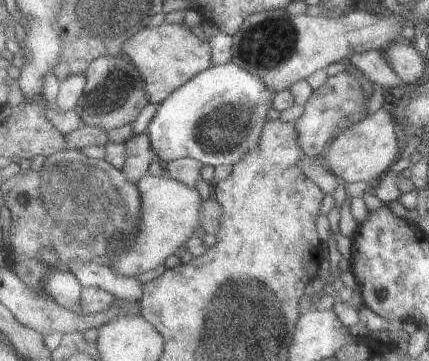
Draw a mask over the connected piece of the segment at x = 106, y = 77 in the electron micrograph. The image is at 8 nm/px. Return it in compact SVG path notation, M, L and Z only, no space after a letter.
M125 54L100 57L87 70L87 87L76 110L86 125L101 126L107 131L119 129L138 120L140 113L153 102L140 69Z

